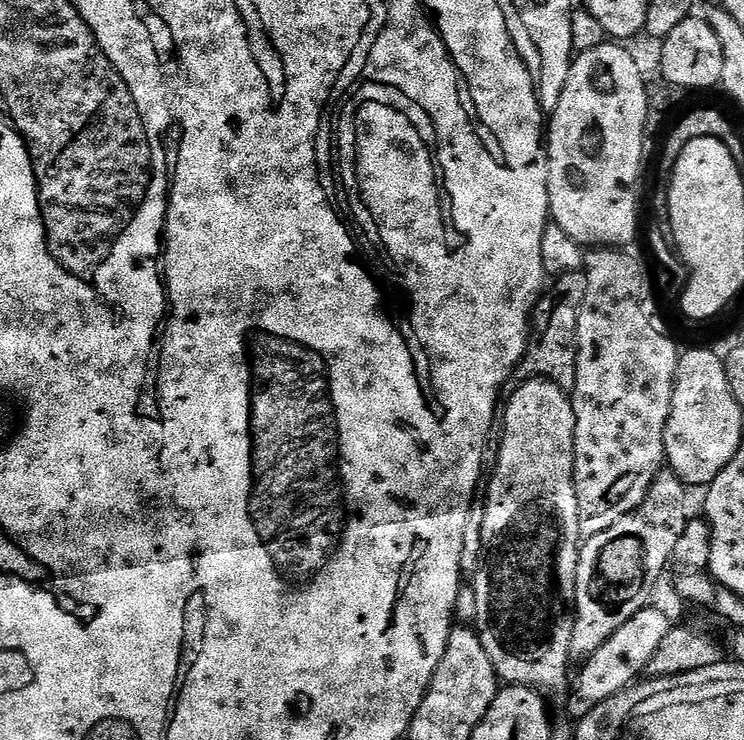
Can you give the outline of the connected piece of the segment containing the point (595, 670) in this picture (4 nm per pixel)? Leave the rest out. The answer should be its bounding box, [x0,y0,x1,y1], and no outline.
[566,606,674,722]

